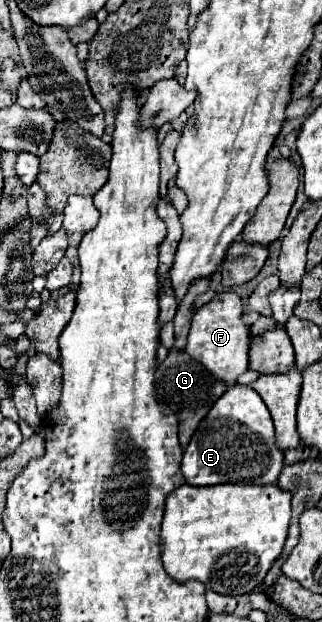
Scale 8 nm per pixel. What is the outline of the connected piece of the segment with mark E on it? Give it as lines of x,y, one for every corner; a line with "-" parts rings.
230,386
212,406
204,422
200,422
190,444
184,450
182,474
192,486
210,486
210,484
274,484
284,466
282,450
274,444
274,426
258,392
250,386

